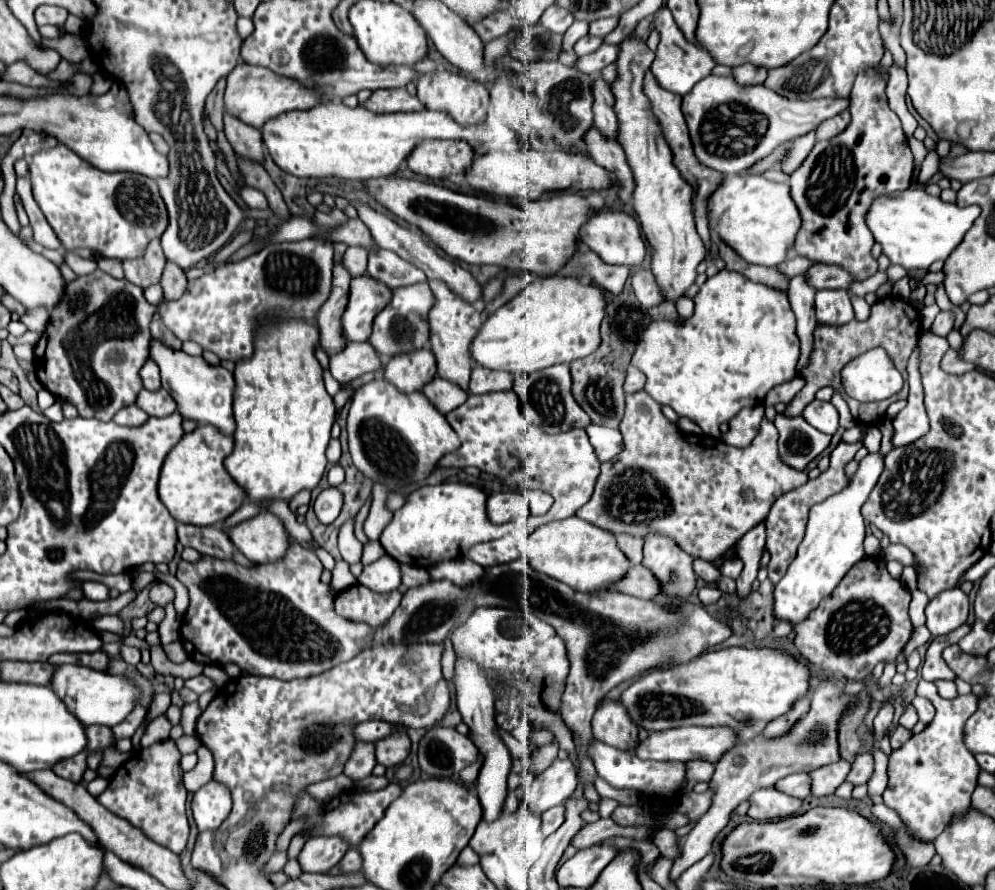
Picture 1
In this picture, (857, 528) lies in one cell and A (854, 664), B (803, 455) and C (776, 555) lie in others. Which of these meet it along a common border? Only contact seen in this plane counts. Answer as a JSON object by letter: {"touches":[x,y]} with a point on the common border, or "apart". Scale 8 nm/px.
{"A":{"touches":[831,592]},"B":"apart","C":{"touches":[806,527]}}

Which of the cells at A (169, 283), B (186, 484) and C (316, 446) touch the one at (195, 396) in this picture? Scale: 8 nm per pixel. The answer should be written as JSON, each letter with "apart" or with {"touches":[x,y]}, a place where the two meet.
{"A":"apart","B":{"touches":[215,430]},"C":{"touches":[232,403]}}

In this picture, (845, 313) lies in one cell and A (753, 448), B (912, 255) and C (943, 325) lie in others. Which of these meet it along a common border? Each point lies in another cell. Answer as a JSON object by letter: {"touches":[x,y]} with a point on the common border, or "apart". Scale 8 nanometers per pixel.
{"A":"apart","B":"apart","C":"apart"}

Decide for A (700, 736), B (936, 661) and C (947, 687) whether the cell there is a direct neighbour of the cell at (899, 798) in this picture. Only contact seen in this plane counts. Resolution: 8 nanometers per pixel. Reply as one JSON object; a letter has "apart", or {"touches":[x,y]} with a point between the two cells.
{"A":"apart","B":{"touches":[926,680]},"C":{"touches":[940,695]}}

